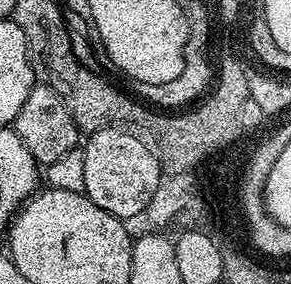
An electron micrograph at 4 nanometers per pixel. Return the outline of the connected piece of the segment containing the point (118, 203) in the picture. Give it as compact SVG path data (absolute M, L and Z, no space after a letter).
M104 127L100 131L91 132L87 139L82 147L83 194L94 201L98 209L106 209L106 213L122 220L142 213L149 204L161 175L154 153L150 153L139 135L128 129Z

